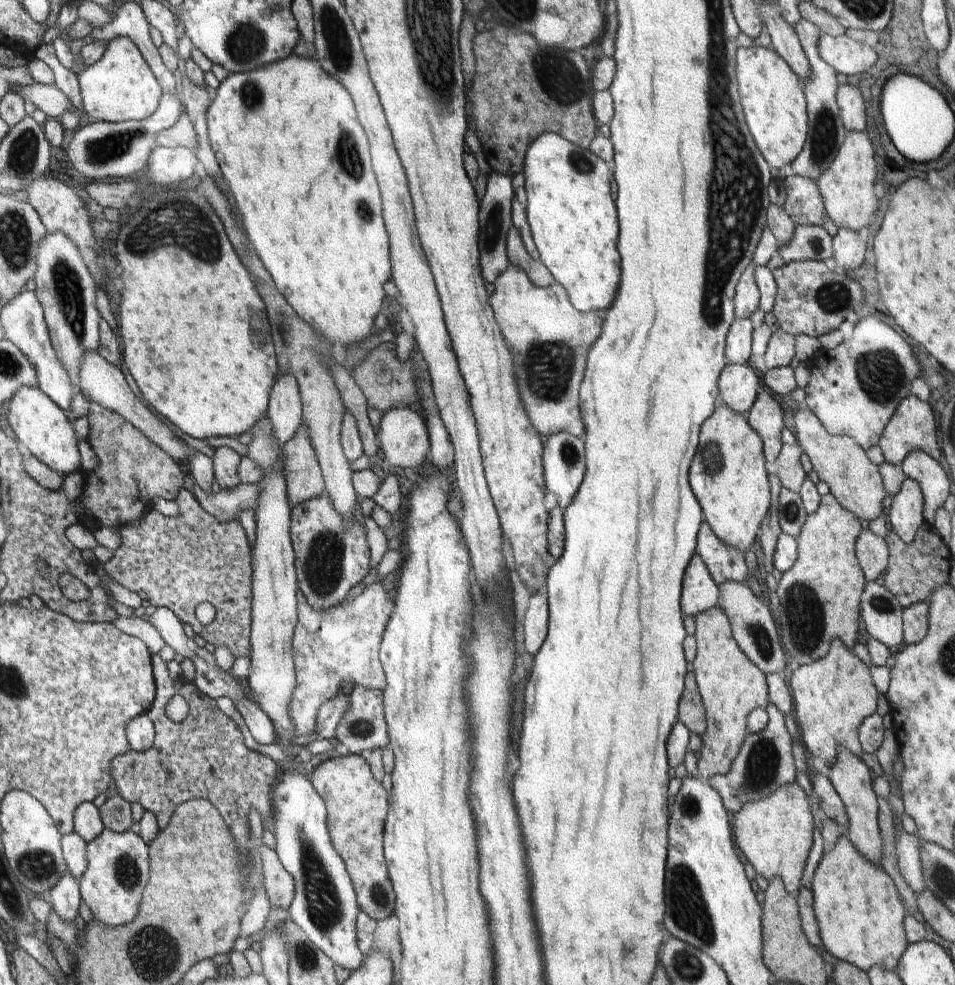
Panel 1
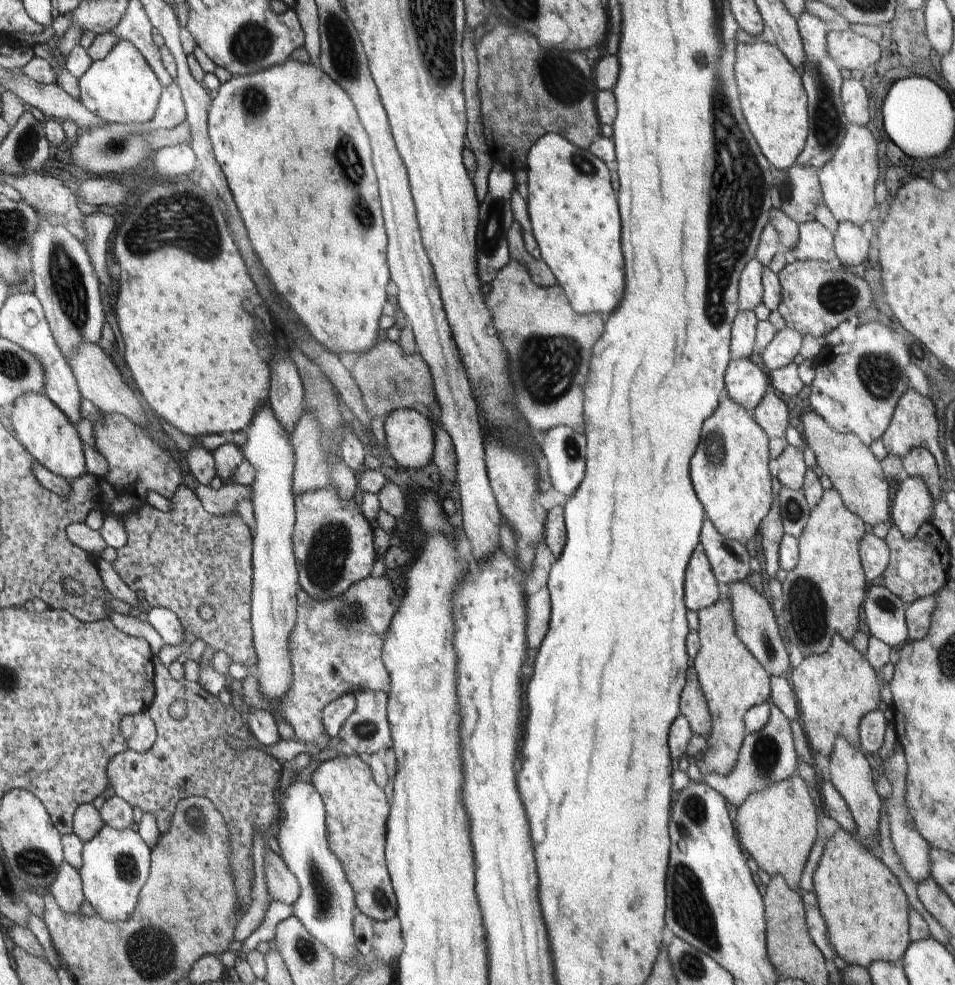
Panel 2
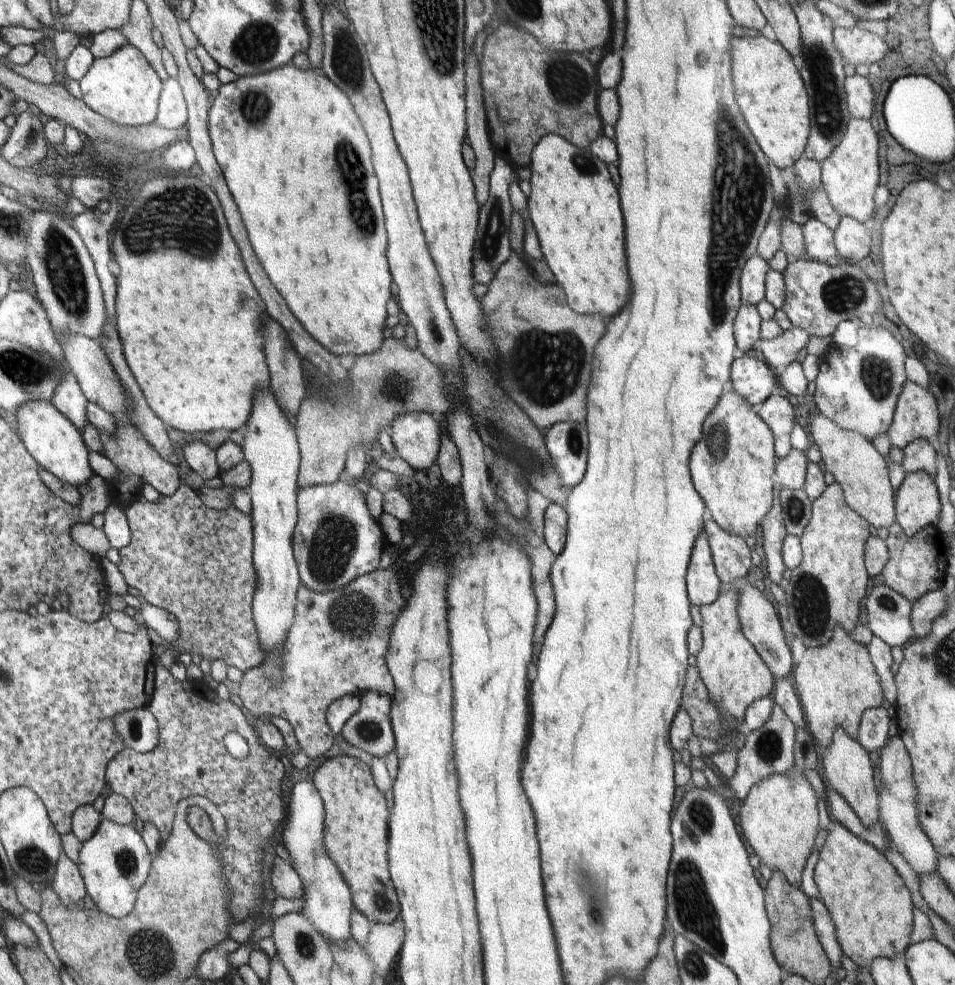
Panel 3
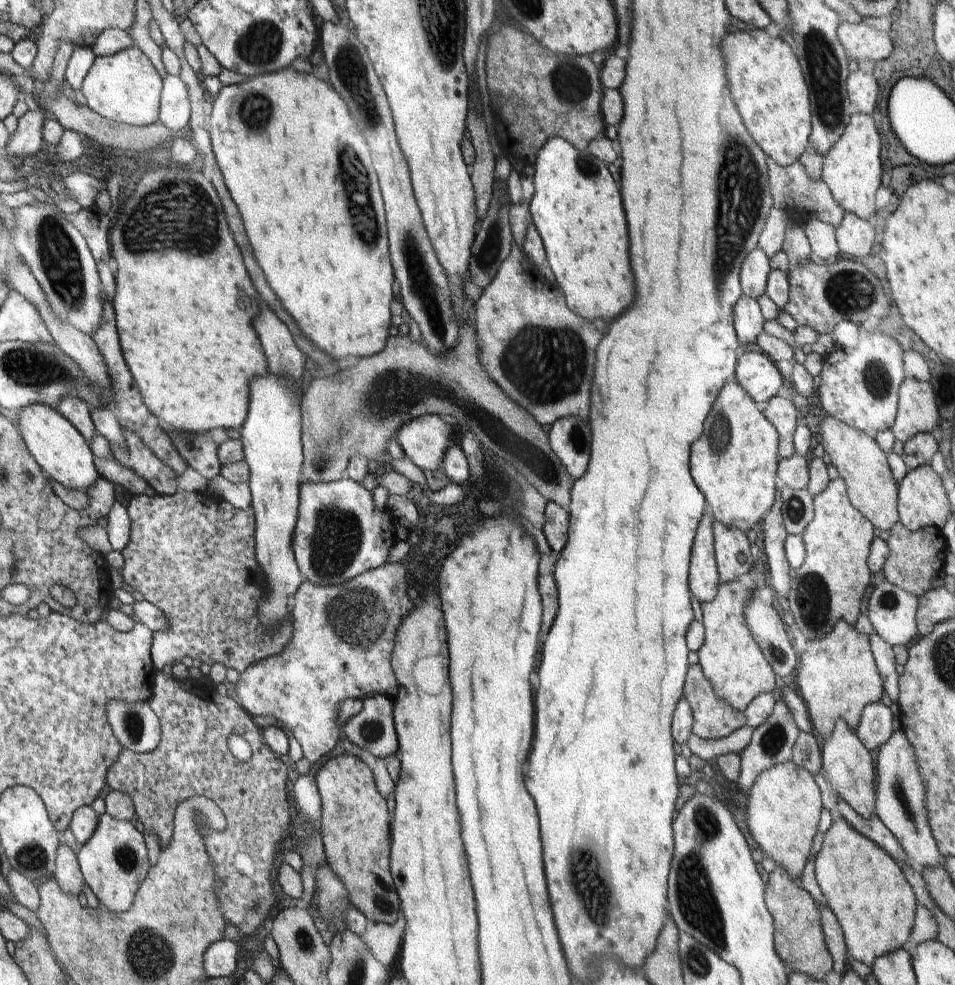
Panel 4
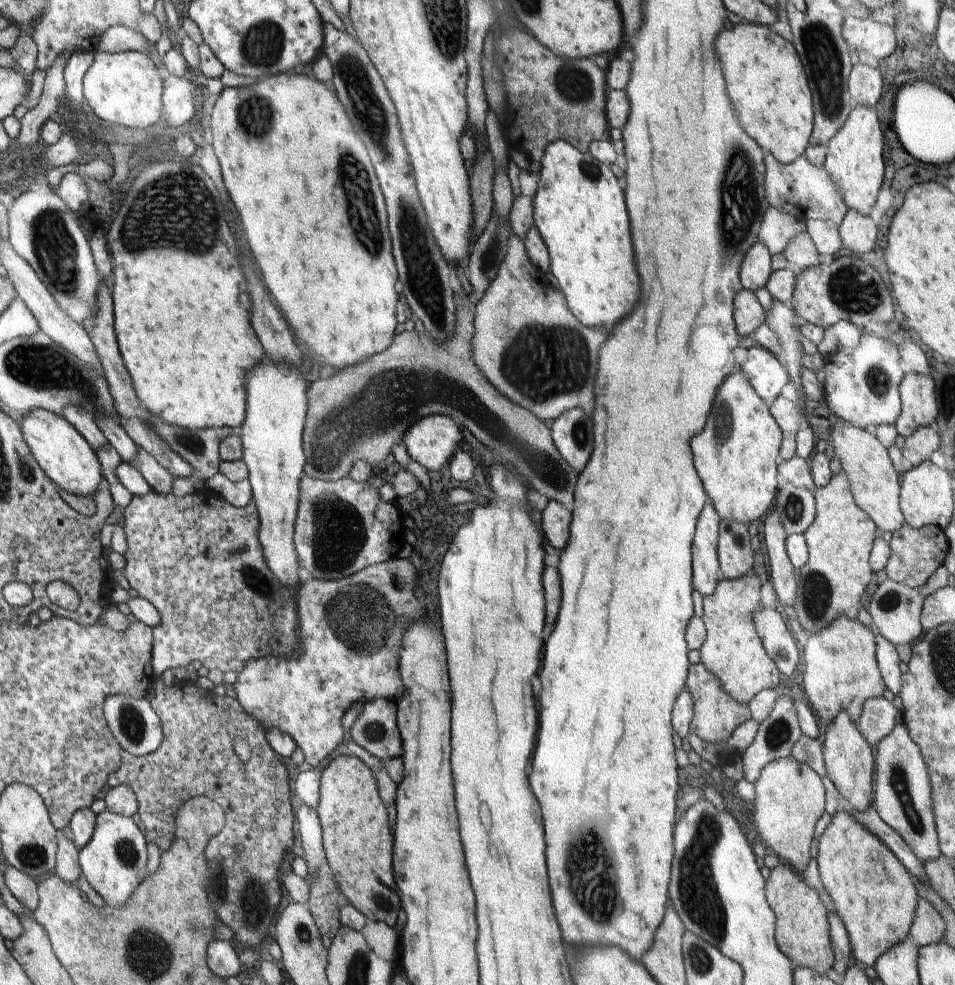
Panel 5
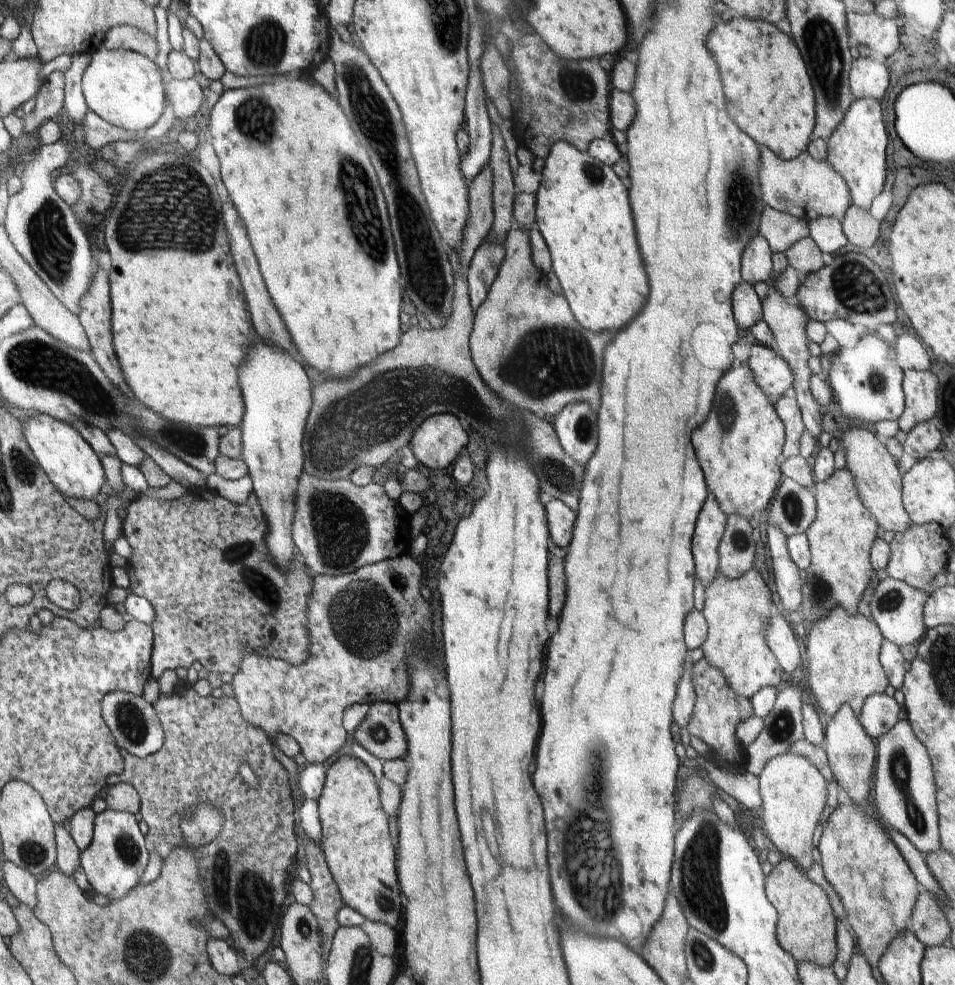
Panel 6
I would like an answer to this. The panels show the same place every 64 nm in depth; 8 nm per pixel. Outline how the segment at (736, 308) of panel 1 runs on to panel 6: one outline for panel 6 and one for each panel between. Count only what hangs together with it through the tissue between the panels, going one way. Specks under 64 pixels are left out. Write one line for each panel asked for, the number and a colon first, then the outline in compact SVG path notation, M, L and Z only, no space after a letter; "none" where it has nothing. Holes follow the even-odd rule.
2: M755 258L749 260L739 276L739 294L737 294L737 308L751 310L761 304L763 288L761 288L761 270L763 264L759 264Z
3: M753 254L743 270L741 270L741 280L739 280L739 290L741 290L741 304L745 306L757 306L765 298L765 272L771 270L767 262Z
4: M755 248L741 264L741 272L739 272L739 284L743 292L741 296L753 298L753 300L763 296L769 272L771 272L769 258L763 254L763 250Z
5: M755 242L743 256L741 262L741 272L739 272L739 280L741 280L741 288L755 292L757 288L763 288L771 276L771 256L767 252L767 248L759 242Z
6: M755 234L741 252L741 282L747 282L751 286L755 282L767 284L769 278L773 278L771 250L767 246L767 240Z

